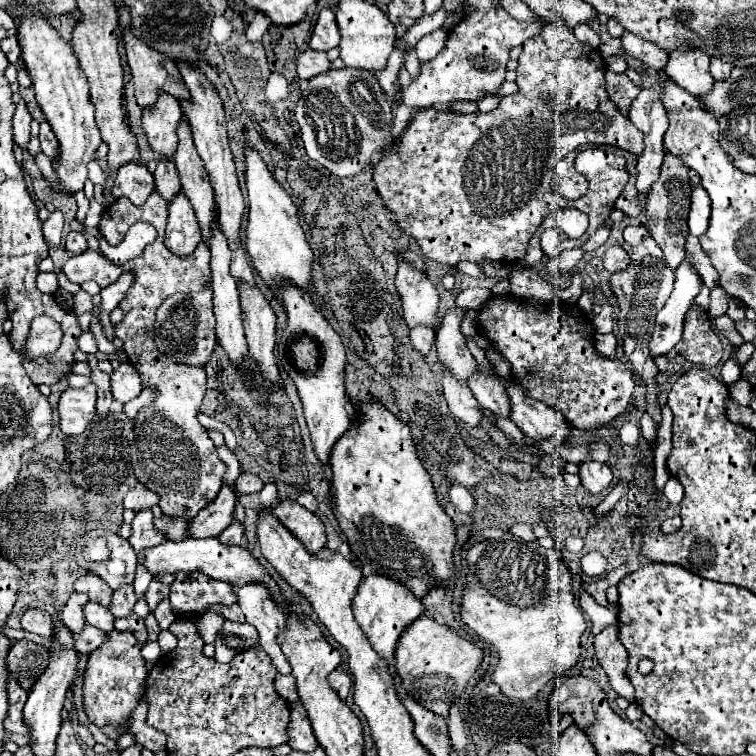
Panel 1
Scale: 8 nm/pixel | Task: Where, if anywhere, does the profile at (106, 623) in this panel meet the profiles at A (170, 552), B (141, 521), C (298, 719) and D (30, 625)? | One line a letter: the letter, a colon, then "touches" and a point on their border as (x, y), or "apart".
A: apart
B: apart
C: apart
D: apart

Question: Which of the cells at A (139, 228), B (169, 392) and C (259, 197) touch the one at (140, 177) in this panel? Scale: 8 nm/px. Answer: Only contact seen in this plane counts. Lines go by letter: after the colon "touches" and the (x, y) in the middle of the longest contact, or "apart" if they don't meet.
A: apart
B: touches (134, 203)
C: apart

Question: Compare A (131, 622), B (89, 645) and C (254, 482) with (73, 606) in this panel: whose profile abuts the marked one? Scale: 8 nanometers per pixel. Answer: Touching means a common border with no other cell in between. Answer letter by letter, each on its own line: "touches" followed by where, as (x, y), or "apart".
A: apart
B: touches (80, 629)
C: apart

